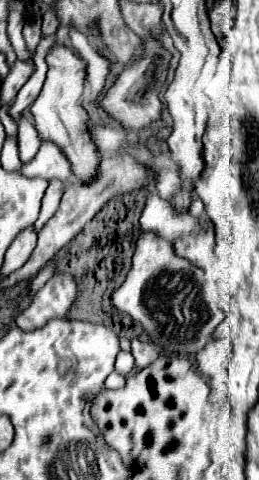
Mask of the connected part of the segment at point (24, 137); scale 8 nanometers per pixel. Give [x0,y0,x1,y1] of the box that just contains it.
[18,114,40,164]

